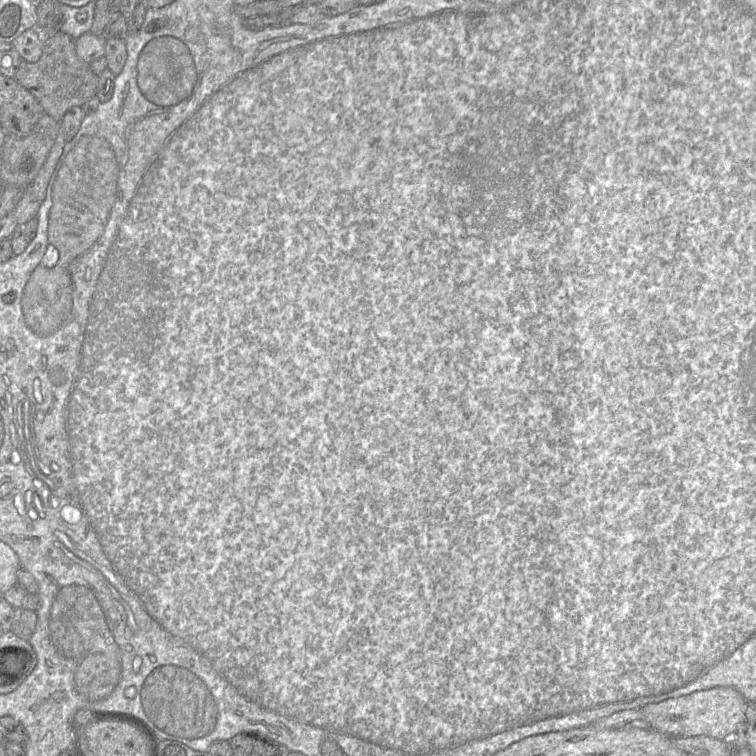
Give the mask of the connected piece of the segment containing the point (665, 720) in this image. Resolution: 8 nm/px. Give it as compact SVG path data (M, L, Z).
M727 686L700 690L677 698L649 703L641 712L650 728L671 737L709 736L727 740L734 736L738 725L746 721L747 700L734 688Z

